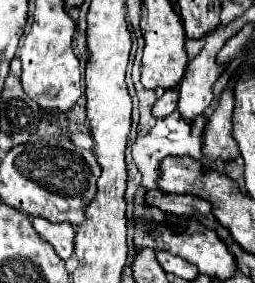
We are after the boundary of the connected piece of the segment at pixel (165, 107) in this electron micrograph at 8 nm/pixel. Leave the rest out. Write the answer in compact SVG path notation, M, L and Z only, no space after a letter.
M168 88L168 90L162 94L162 98L154 104L152 114L154 114L156 118L164 118L164 116L168 116L170 112L174 112L176 108L178 108L178 88Z

